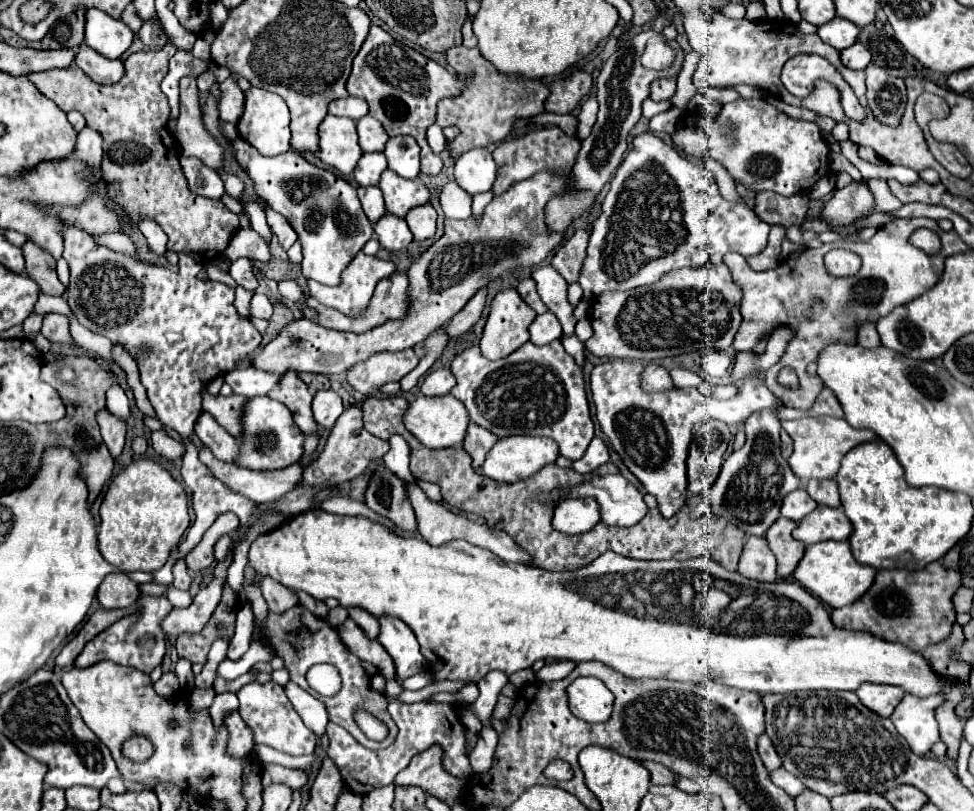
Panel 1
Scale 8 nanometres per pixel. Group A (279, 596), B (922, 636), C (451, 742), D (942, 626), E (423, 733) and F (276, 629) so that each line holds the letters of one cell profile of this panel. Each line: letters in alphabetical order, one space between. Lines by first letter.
A
B D
C E
F

